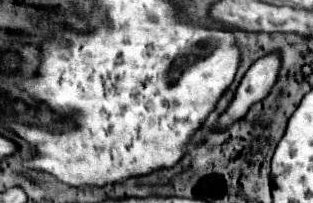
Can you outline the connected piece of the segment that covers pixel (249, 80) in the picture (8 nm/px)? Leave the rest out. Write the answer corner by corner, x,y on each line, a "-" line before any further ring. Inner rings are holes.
278,50
260,56
244,74
242,82
236,88
234,100
228,104
226,112
220,114
218,124
224,128
232,126
240,118
244,118
244,114
250,110
252,104
264,100
270,94
272,86
276,84
280,68
282,68
282,58

